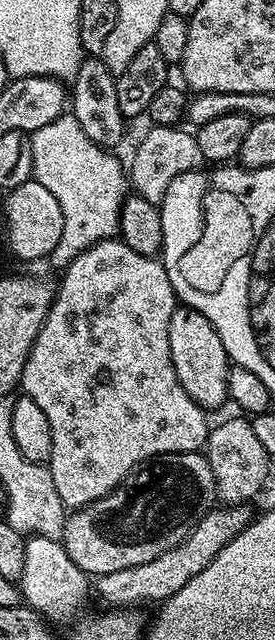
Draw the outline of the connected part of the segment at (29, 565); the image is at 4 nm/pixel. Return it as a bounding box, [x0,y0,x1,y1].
[18,536,90,624]

